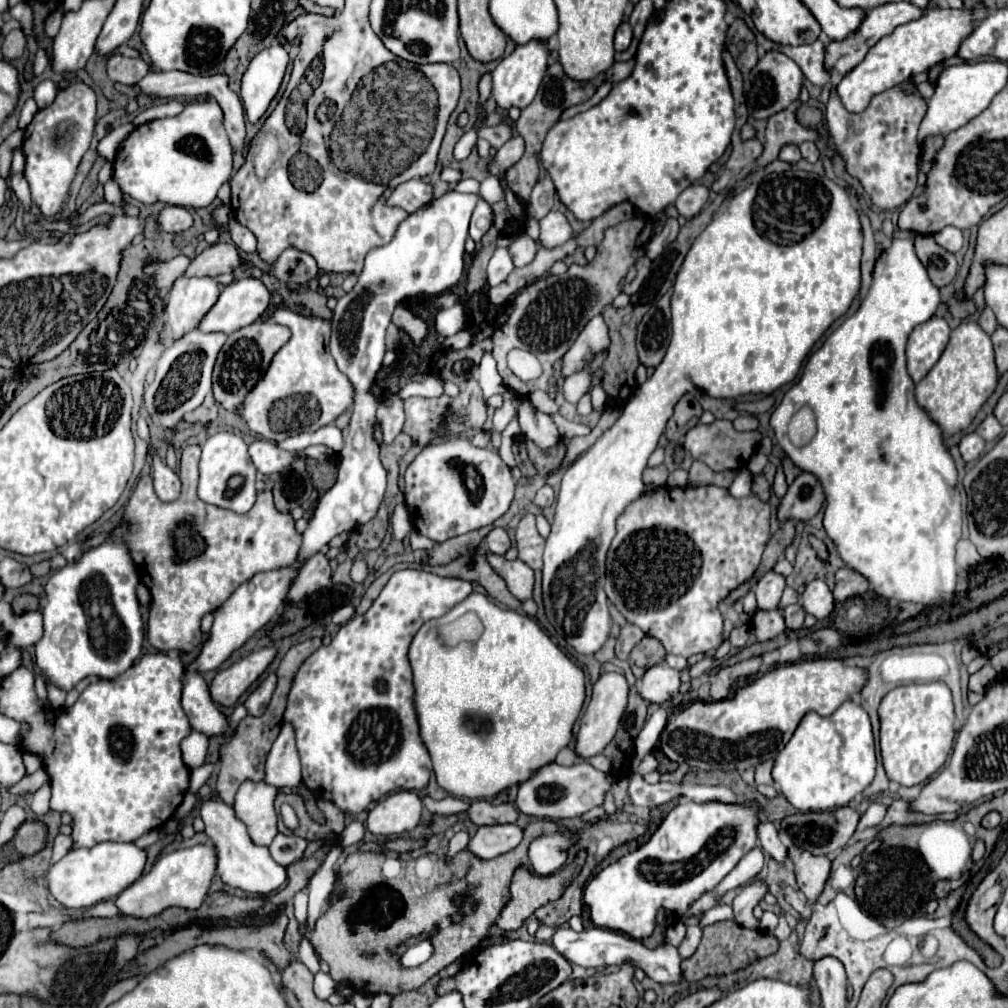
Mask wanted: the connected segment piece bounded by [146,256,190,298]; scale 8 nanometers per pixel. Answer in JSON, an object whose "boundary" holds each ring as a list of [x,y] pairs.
{"boundary":[[[176,256],[176,260],[168,262],[168,264],[146,264],[146,272],[150,272],[150,276],[154,276],[154,280],[158,284],[158,296],[162,296],[162,298],[168,296],[172,282],[176,280],[176,276],[184,274],[188,264],[190,264],[188,256]]]}

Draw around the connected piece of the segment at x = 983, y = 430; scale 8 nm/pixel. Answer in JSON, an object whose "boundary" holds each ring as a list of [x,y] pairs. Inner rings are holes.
{"boundary":[[[990,414],[980,426],[978,426],[978,430],[976,430],[984,440],[996,440],[998,436],[1000,436],[1000,432],[1002,432],[1002,426],[1000,426],[1000,422]]]}

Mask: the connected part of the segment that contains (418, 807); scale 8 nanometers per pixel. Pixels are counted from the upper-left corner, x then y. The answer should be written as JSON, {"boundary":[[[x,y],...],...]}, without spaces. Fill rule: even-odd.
{"boundary":[[[396,792],[396,794],[390,794],[386,798],[382,798],[378,802],[378,806],[368,812],[368,820],[366,820],[366,826],[372,834],[376,836],[394,836],[394,834],[404,834],[404,832],[410,832],[418,826],[420,822],[420,814],[422,814],[422,802],[420,798],[414,794],[414,792]]]}

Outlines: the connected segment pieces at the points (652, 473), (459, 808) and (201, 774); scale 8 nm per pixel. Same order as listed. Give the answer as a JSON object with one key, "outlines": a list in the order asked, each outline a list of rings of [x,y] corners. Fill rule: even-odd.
{"outlines":[[[[664,464],[654,466],[654,468],[646,468],[644,470],[644,484],[656,484],[656,486],[664,486],[668,478],[668,468]]],[[[424,798],[424,804],[428,806],[428,810],[432,812],[432,814],[438,814],[438,816],[450,816],[450,814],[460,814],[460,812],[464,812],[466,808],[468,808],[468,804],[470,802],[446,802],[446,804],[442,804],[442,802],[432,802],[432,798]]],[[[206,764],[206,766],[200,766],[200,768],[196,768],[196,770],[192,770],[192,774],[190,774],[190,786],[188,786],[188,792],[196,792],[206,780],[208,780],[208,776],[210,776],[210,772],[212,772],[212,768],[214,766],[210,766],[210,764]]]]}

